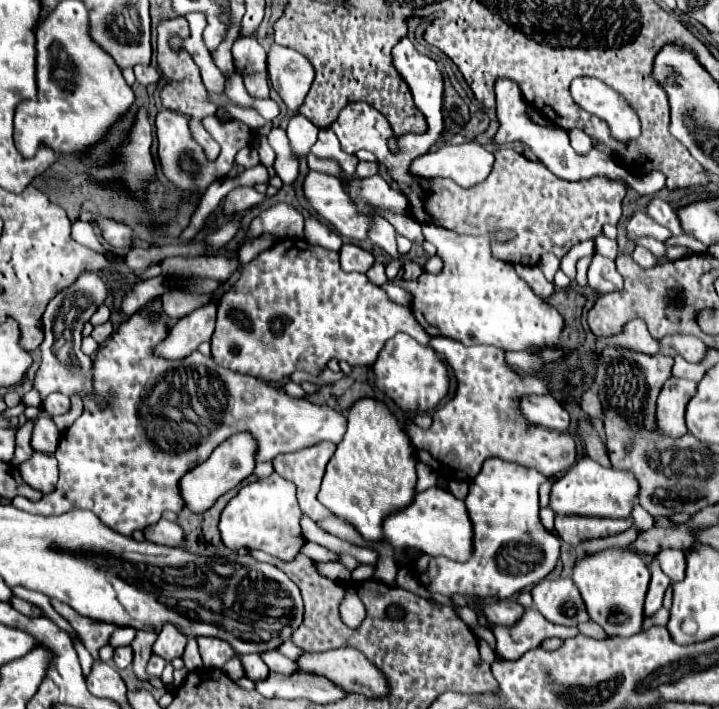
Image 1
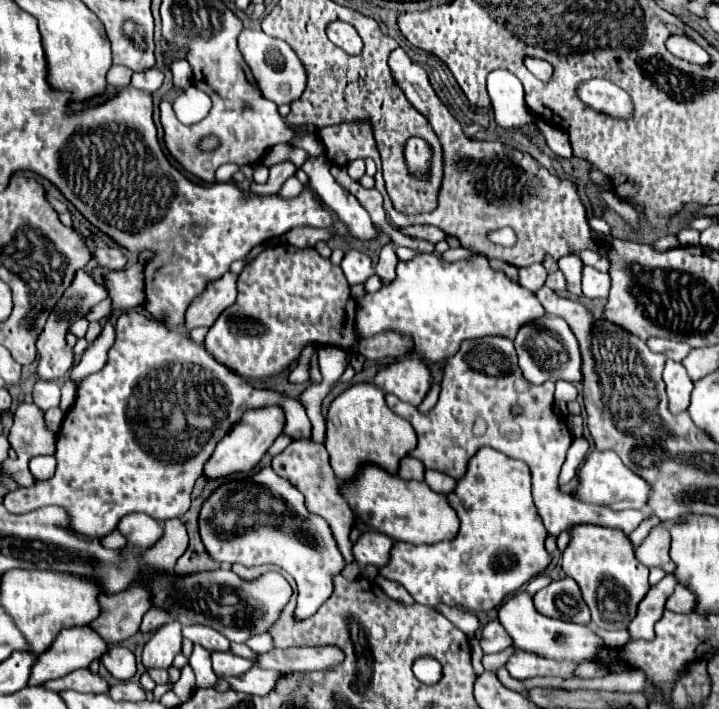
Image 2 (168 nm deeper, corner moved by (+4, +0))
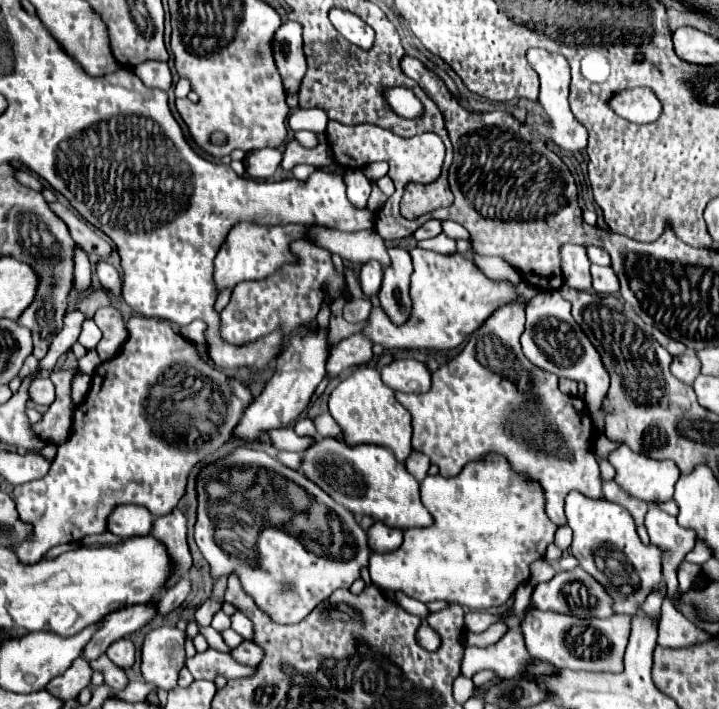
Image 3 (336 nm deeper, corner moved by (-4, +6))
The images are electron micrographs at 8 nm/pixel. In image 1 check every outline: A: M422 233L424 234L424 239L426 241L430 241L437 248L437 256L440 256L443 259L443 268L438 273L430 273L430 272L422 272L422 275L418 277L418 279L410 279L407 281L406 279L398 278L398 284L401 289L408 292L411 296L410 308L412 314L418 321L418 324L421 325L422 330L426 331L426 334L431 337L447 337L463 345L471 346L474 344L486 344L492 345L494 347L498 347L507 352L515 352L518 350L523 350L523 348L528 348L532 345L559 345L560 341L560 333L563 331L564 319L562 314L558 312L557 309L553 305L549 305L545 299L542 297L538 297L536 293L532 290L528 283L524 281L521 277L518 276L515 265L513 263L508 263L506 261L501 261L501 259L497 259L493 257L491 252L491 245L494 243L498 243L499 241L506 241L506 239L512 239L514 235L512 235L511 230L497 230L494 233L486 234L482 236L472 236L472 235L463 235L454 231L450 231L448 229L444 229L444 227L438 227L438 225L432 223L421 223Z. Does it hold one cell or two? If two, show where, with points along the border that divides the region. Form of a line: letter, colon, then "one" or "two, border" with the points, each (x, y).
A: one

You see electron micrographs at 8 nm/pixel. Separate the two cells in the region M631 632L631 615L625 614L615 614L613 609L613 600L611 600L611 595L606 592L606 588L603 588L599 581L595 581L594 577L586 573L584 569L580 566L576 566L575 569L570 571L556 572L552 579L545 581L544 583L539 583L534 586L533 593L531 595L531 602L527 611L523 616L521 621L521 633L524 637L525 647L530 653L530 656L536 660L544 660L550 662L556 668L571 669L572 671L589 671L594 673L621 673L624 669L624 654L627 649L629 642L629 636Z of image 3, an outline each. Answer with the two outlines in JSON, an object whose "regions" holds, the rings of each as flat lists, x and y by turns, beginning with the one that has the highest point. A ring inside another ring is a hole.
{"regions":[[[576,566,570,571,556,572,549,581,534,586,527,611,536,609,570,614,570,616,582,619,610,618,615,615,613,600,611,600,611,595,606,592,606,588,603,588,599,581,595,581,594,577,586,573,580,566]],[[526,611,521,621,521,633,530,656,550,662,556,668,594,673,621,673,624,654,631,632,631,615,615,614,610,618,587,618,553,611]]]}

